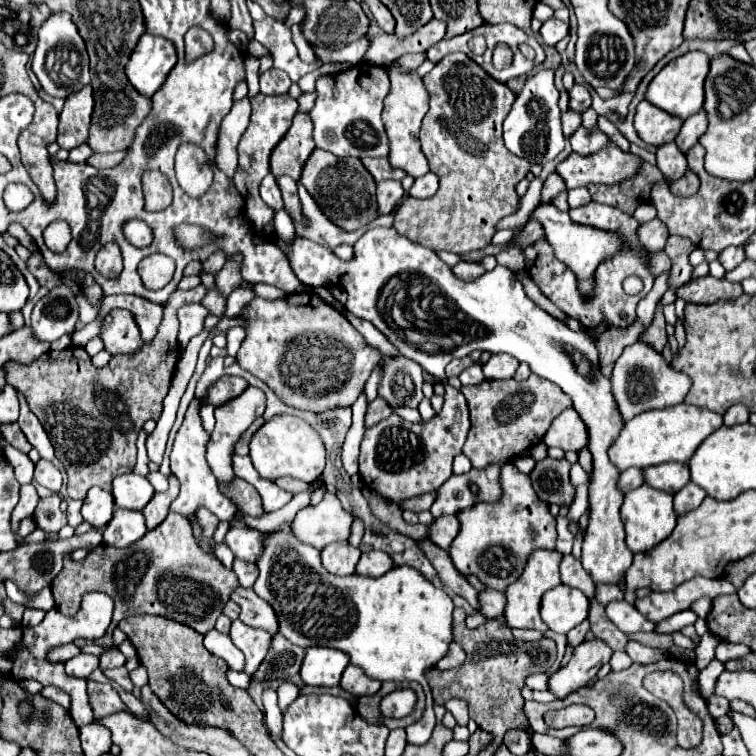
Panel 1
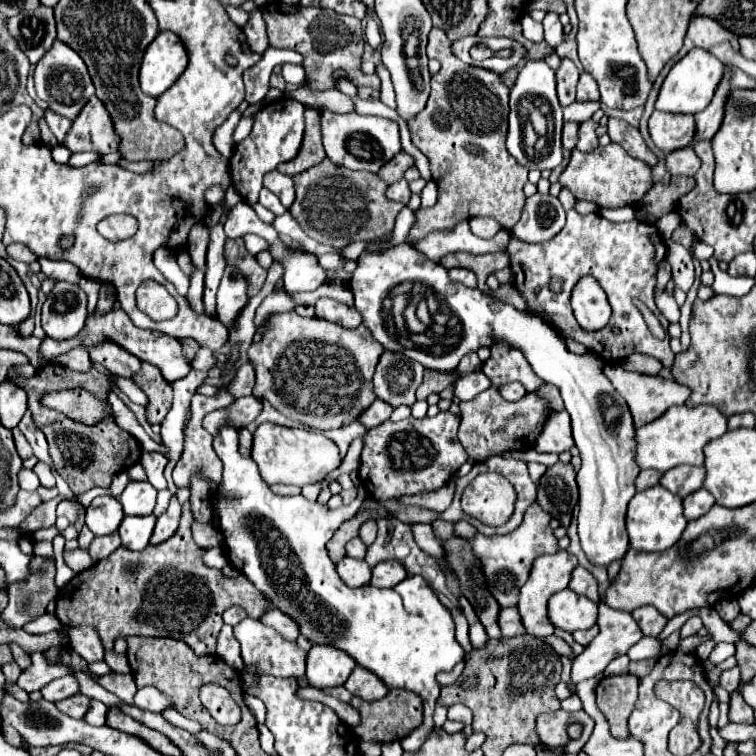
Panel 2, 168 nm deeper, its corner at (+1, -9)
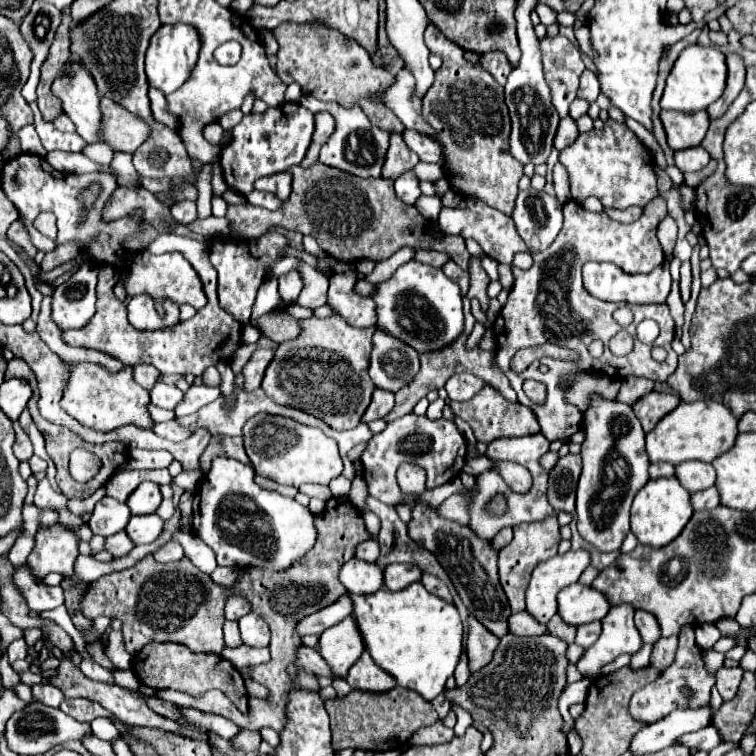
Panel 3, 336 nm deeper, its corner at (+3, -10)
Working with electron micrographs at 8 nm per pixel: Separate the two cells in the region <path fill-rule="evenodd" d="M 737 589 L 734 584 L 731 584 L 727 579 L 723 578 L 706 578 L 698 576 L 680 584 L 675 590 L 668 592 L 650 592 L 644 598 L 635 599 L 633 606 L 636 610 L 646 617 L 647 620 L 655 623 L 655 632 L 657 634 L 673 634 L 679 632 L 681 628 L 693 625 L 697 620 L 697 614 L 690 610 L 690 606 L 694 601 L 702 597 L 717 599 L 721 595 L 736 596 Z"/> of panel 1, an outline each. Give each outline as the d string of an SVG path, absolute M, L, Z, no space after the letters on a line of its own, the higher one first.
M698 576L683 582L675 590L650 592L644 598L635 599L633 606L647 620L660 623L665 618L689 610L691 604L702 597L717 599L721 595L736 596L737 589L724 577L714 579Z
M683 610L673 616L665 618L660 623L655 623L655 632L657 634L673 634L679 632L681 628L693 625L697 620L697 614L692 610Z

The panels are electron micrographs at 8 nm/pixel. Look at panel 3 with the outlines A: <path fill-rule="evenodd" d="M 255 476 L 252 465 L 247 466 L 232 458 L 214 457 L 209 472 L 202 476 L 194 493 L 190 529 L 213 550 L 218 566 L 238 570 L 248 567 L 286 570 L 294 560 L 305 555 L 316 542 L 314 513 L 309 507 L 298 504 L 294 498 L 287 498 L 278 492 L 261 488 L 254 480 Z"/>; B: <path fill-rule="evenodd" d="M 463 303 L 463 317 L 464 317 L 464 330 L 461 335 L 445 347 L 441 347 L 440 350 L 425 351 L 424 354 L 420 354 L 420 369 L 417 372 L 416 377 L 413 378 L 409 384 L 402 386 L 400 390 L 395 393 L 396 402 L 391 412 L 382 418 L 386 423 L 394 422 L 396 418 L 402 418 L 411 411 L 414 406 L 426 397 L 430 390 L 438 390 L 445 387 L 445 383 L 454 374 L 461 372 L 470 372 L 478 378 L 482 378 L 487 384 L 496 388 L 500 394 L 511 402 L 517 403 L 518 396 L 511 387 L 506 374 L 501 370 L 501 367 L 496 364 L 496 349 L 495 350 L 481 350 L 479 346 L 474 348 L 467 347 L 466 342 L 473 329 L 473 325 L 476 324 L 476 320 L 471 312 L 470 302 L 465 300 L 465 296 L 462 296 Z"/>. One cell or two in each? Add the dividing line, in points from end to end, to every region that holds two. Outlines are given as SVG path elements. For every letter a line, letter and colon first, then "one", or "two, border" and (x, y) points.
A: one
B: one

